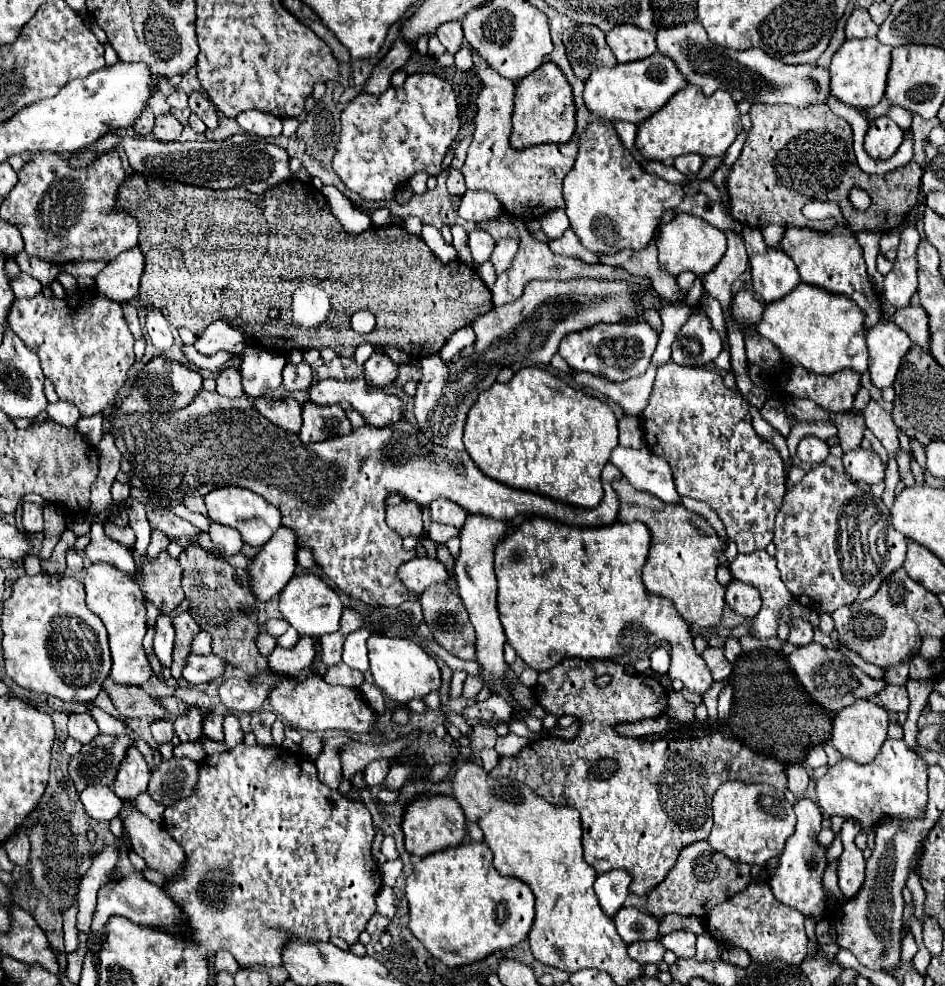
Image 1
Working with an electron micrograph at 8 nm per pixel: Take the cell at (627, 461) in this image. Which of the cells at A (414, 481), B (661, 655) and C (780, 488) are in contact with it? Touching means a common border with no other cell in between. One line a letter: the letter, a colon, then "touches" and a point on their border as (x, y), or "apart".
A: touches (617, 468)
B: apart
C: touches (669, 467)

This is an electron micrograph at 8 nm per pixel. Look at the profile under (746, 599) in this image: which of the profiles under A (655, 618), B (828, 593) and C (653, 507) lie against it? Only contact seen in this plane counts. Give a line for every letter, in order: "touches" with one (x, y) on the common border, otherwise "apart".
A: apart
B: apart
C: touches (724, 596)

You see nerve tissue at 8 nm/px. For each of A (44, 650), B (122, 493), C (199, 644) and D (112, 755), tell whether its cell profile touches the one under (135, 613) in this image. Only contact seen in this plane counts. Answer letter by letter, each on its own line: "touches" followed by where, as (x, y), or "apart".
A: touches (101, 623)
B: apart
C: apart
D: apart

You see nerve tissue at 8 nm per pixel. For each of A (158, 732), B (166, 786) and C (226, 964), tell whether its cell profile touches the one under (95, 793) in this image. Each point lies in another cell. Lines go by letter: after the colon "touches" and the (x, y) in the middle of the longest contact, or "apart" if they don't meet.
A: apart
B: apart
C: apart

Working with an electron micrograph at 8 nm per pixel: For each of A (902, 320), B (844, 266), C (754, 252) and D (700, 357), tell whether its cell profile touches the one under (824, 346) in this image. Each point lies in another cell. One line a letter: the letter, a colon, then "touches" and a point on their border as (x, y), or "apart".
A: apart
B: touches (840, 295)
C: touches (783, 296)
D: apart

